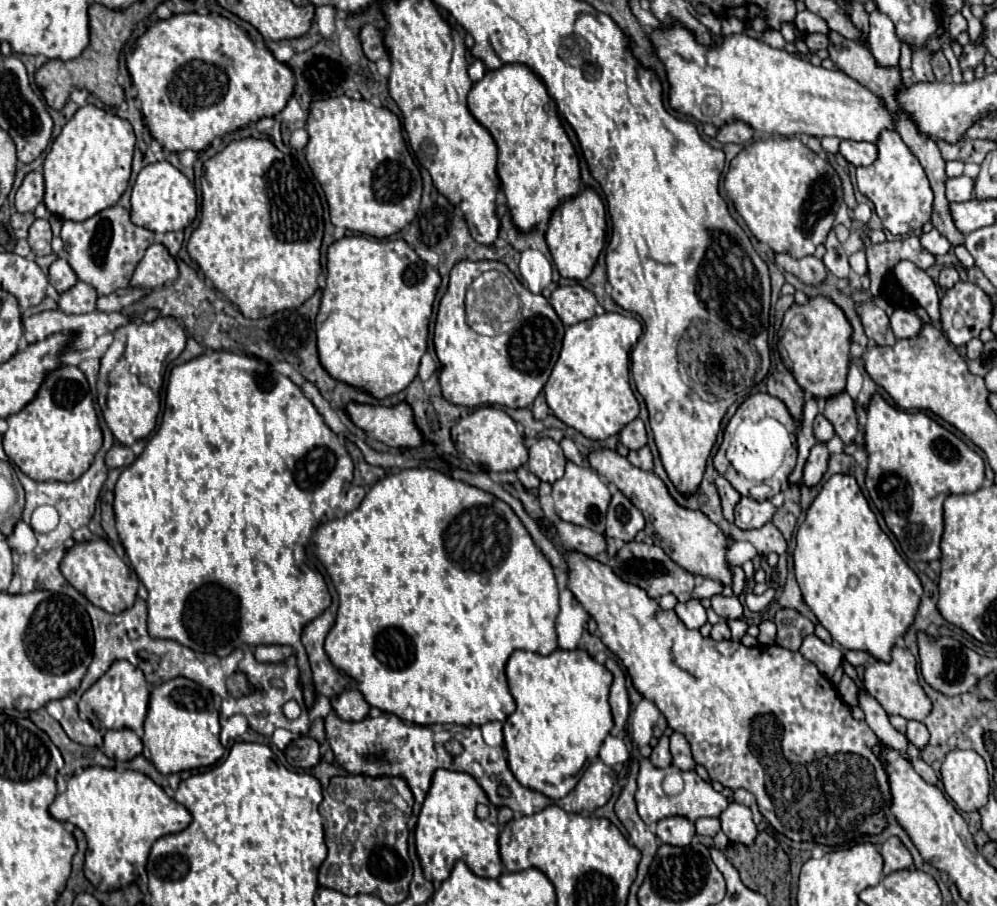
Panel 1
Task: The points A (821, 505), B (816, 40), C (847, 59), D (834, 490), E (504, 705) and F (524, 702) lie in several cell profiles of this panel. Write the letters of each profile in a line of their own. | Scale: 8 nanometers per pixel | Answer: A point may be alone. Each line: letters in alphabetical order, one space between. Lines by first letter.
A D
B
C
E
F

